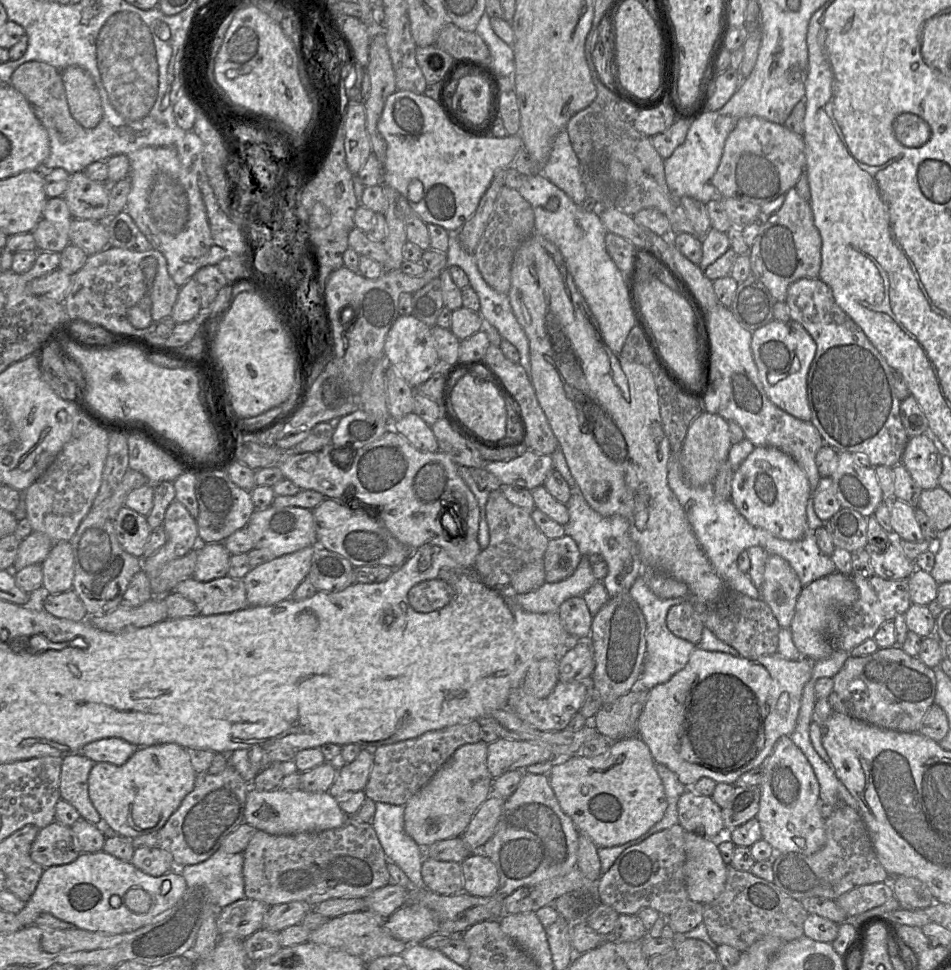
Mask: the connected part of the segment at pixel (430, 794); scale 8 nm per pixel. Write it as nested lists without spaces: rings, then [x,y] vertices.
[[[482,740],[460,746],[430,781],[404,805],[404,831],[421,848],[427,848],[440,840],[461,836],[465,832],[478,808],[491,795],[494,778],[487,767],[487,755],[488,744]]]

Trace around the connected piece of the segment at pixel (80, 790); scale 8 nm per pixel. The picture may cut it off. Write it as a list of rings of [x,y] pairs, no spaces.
[[[82,754],[63,757],[60,774],[60,797],[77,809],[81,818],[97,824],[101,816],[94,807],[88,790],[88,779],[95,763]]]

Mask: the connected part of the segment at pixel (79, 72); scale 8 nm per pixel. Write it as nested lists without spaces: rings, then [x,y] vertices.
[[[69,66],[61,76],[73,118],[86,129],[97,127],[103,118],[103,107],[90,73],[79,66]]]

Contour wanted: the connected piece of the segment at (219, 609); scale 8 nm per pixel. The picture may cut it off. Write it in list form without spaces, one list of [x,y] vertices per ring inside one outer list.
[[[227,575],[209,582],[188,577],[176,585],[174,592],[192,601],[202,616],[231,613],[249,606],[243,579]]]

